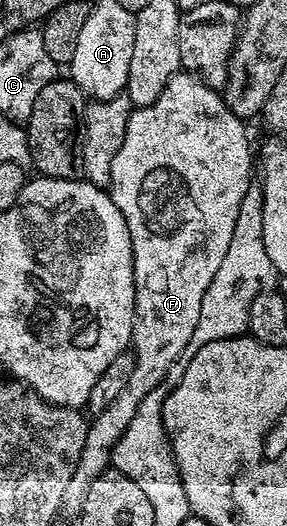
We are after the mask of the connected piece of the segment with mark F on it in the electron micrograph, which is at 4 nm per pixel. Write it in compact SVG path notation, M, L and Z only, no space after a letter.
M184 70L177 71L170 78L167 86L163 86L163 94L159 94L151 106L133 109L127 122L127 134L123 134L123 146L119 146L119 154L115 154L115 162L111 162L107 191L115 206L119 206L131 234L135 282L131 344L137 361L119 398L92 417L87 442L63 494L62 509L79 510L83 506L91 482L110 467L115 442L119 442L127 426L131 426L131 418L135 418L139 402L165 381L171 366L179 354L183 354L187 342L191 342L195 326L199 326L203 294L207 294L207 286L211 286L211 278L215 278L227 254L227 246L231 246L235 218L239 218L239 206L243 206L243 198L251 186L249 175L255 172L255 156L249 153L249 136L245 128L246 125L229 109L218 89L205 83L200 76Z

